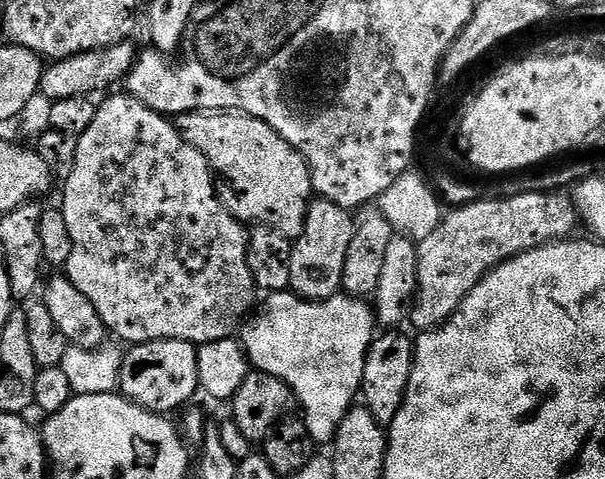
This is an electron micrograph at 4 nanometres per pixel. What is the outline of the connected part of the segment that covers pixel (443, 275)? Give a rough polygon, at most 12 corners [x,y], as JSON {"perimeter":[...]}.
{"perimeter":[[564,192],[473,200],[418,246],[416,332],[495,266],[569,237]]}

